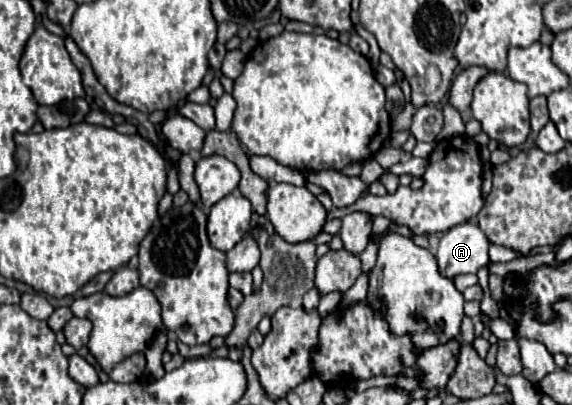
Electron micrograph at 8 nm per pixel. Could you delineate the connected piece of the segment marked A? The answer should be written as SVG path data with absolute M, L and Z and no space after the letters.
M460 223L446 231L438 243L436 259L446 277L456 277L460 273L476 273L490 265L488 257L490 241L486 233L474 223Z

